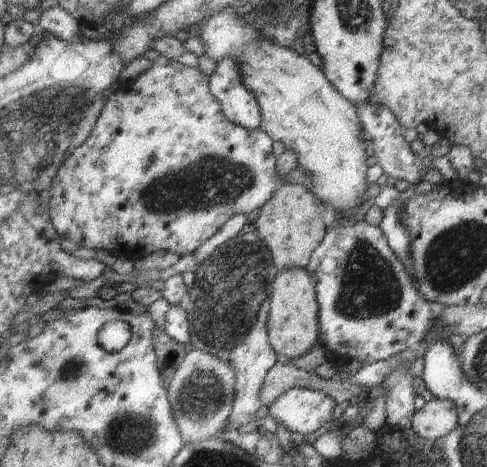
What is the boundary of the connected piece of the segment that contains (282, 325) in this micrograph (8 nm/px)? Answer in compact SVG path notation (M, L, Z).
M297 266L282 269L274 280L268 333L271 344L282 359L301 358L318 343L319 301L316 287L307 269Z

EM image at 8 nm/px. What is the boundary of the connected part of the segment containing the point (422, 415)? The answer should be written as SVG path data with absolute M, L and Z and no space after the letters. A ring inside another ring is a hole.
M435 398L415 413L413 433L436 441L453 432L459 422L457 404L453 400Z

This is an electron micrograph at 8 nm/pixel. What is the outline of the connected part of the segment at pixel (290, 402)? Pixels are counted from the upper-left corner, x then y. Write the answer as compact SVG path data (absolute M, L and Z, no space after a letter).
M297 387L268 407L268 415L291 432L309 434L336 419L342 405L326 392Z

